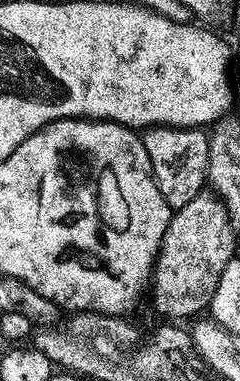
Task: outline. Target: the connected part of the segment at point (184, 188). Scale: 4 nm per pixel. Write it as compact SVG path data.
M149 126L142 137L162 200L166 200L170 209L181 210L205 189L208 180L208 134L203 129L186 126Z

